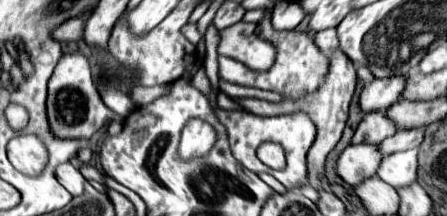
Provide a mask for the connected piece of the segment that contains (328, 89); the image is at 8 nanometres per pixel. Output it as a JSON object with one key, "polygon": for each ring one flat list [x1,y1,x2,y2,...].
{"polygon":[[333,52,331,54,331,68,329,68,329,74,325,78,325,82,319,86,319,90,315,94,311,94,307,100,289,100,289,98,283,98,281,102,269,102,269,100,257,100,257,98,233,98,243,110,251,112,251,114,259,114,259,116,279,116,279,114,287,114,287,112,297,112,297,110,303,110,307,112,315,126,317,126,317,138,309,150,309,160,311,160,311,166,309,166,309,182,313,188,321,190,321,182,319,182,319,174,323,172,323,164,325,164,325,156,333,150,333,146,339,142,341,138,341,132,345,128,345,122,347,122,347,112,349,112,349,102,353,98,353,92,355,92,355,86,357,86,357,74,355,74,355,68,351,64,351,60,341,52]]}

